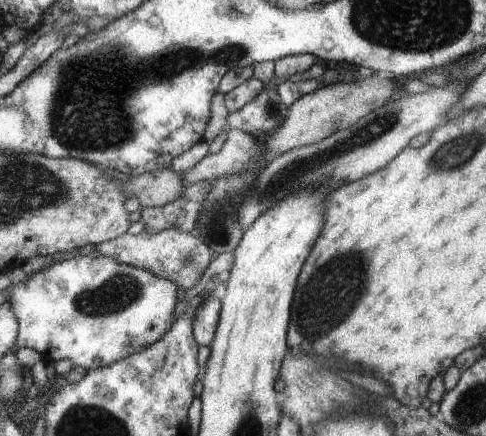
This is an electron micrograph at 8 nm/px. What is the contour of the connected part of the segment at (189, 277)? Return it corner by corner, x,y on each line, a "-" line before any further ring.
176,228
150,235
142,231
137,236
128,233
112,241
105,241
96,246
96,249
107,258
131,265
155,276
170,280
176,287
190,291
198,285
205,269
212,262
213,253
208,246
193,233
178,231

